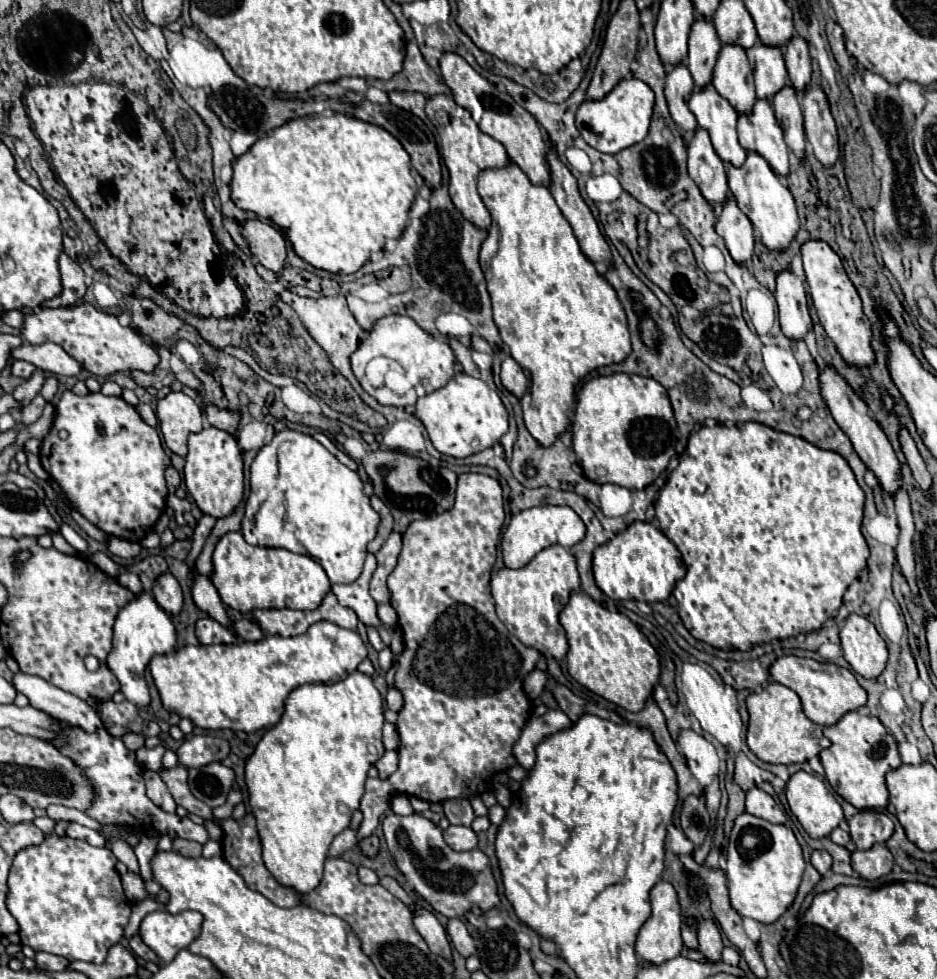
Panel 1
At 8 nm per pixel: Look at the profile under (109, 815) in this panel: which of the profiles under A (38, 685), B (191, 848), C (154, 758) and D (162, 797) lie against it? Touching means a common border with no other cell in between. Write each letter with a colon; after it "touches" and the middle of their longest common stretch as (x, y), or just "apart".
A: touches (79, 726)
B: touches (189, 839)
C: touches (138, 761)
D: touches (151, 799)

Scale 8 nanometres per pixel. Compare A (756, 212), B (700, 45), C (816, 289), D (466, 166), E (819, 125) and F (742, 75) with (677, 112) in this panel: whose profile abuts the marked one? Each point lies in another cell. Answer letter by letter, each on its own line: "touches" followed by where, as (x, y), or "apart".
A: apart
B: touches (690, 74)
C: apart
D: apart
E: apart
F: apart

